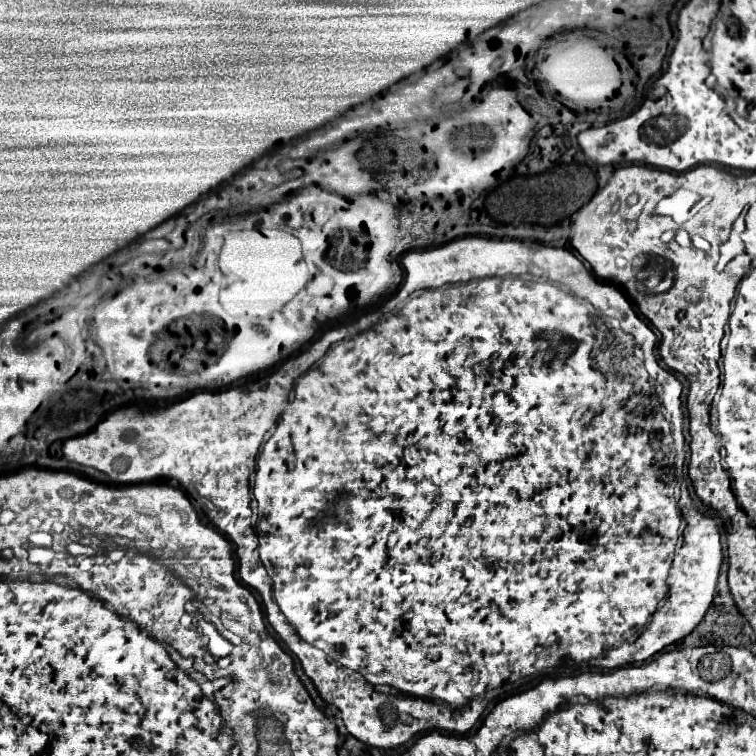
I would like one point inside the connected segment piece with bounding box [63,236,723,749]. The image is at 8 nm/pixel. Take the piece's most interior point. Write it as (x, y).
(464, 494)

